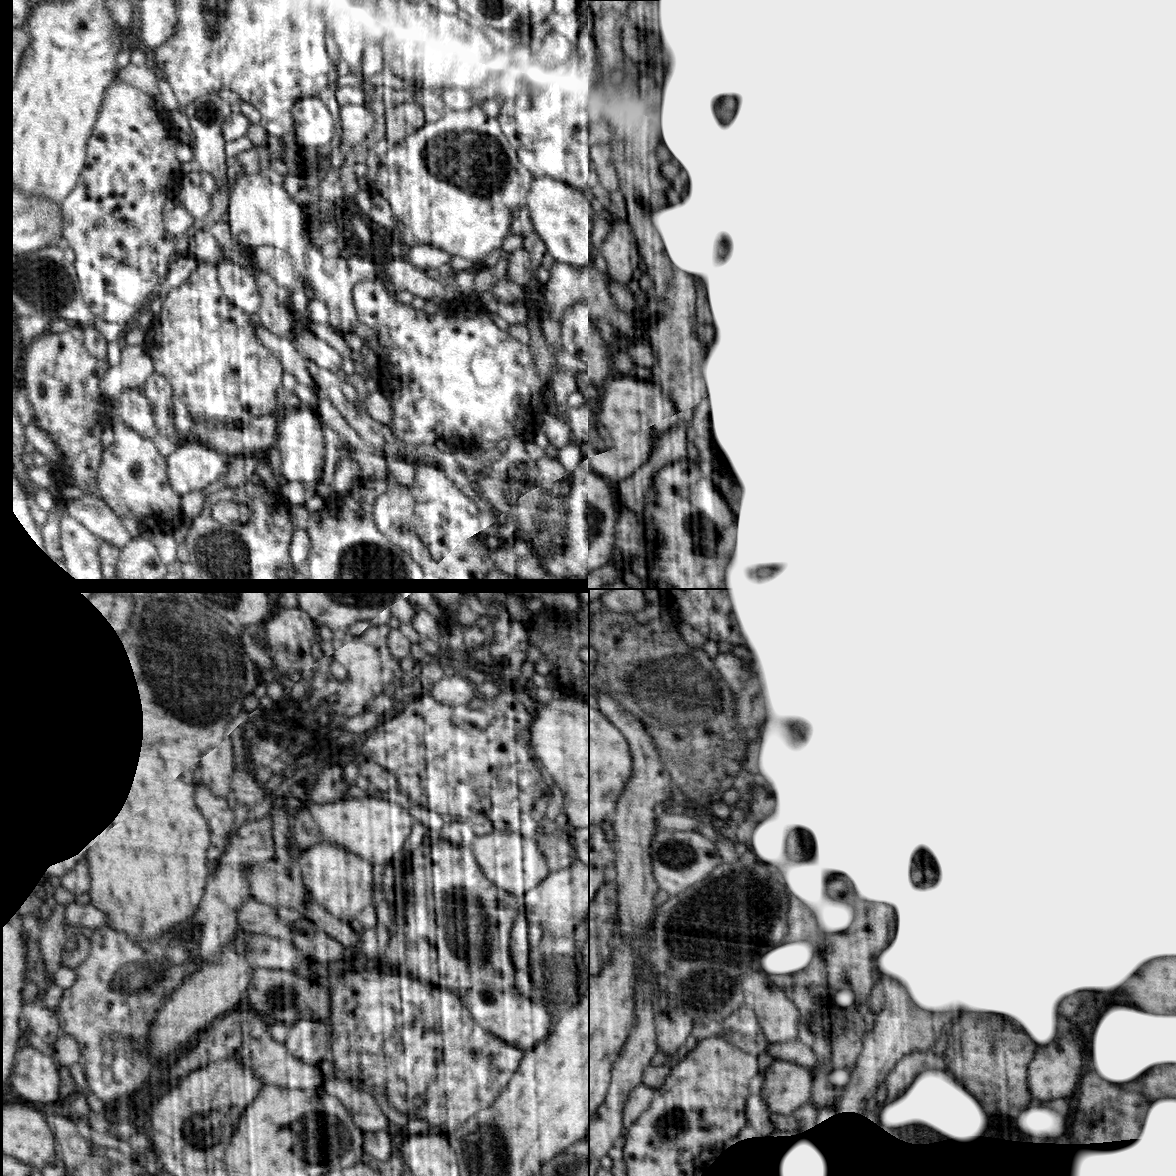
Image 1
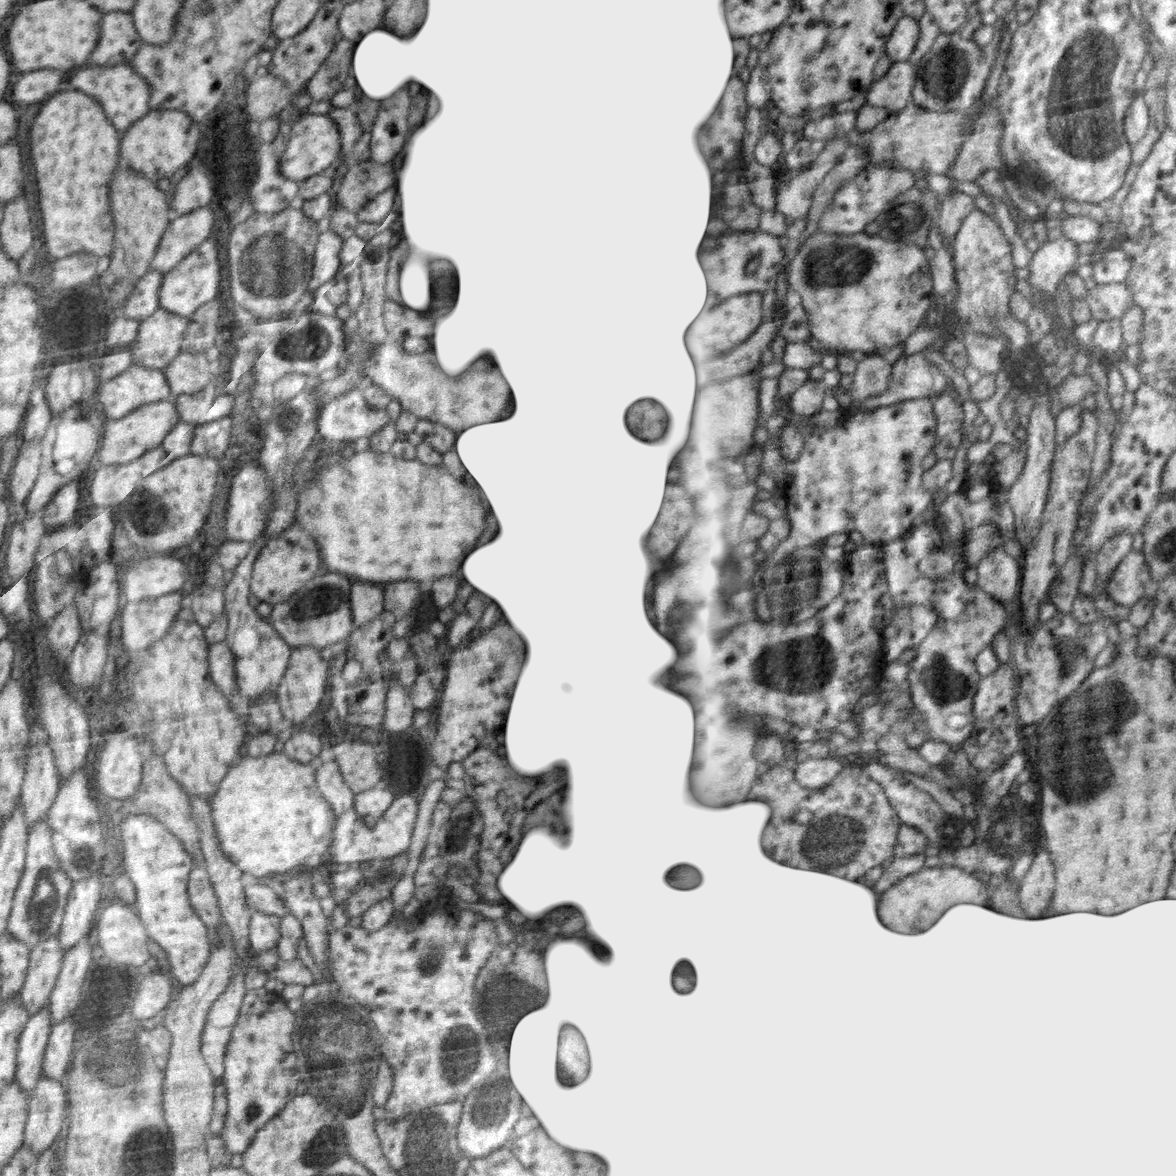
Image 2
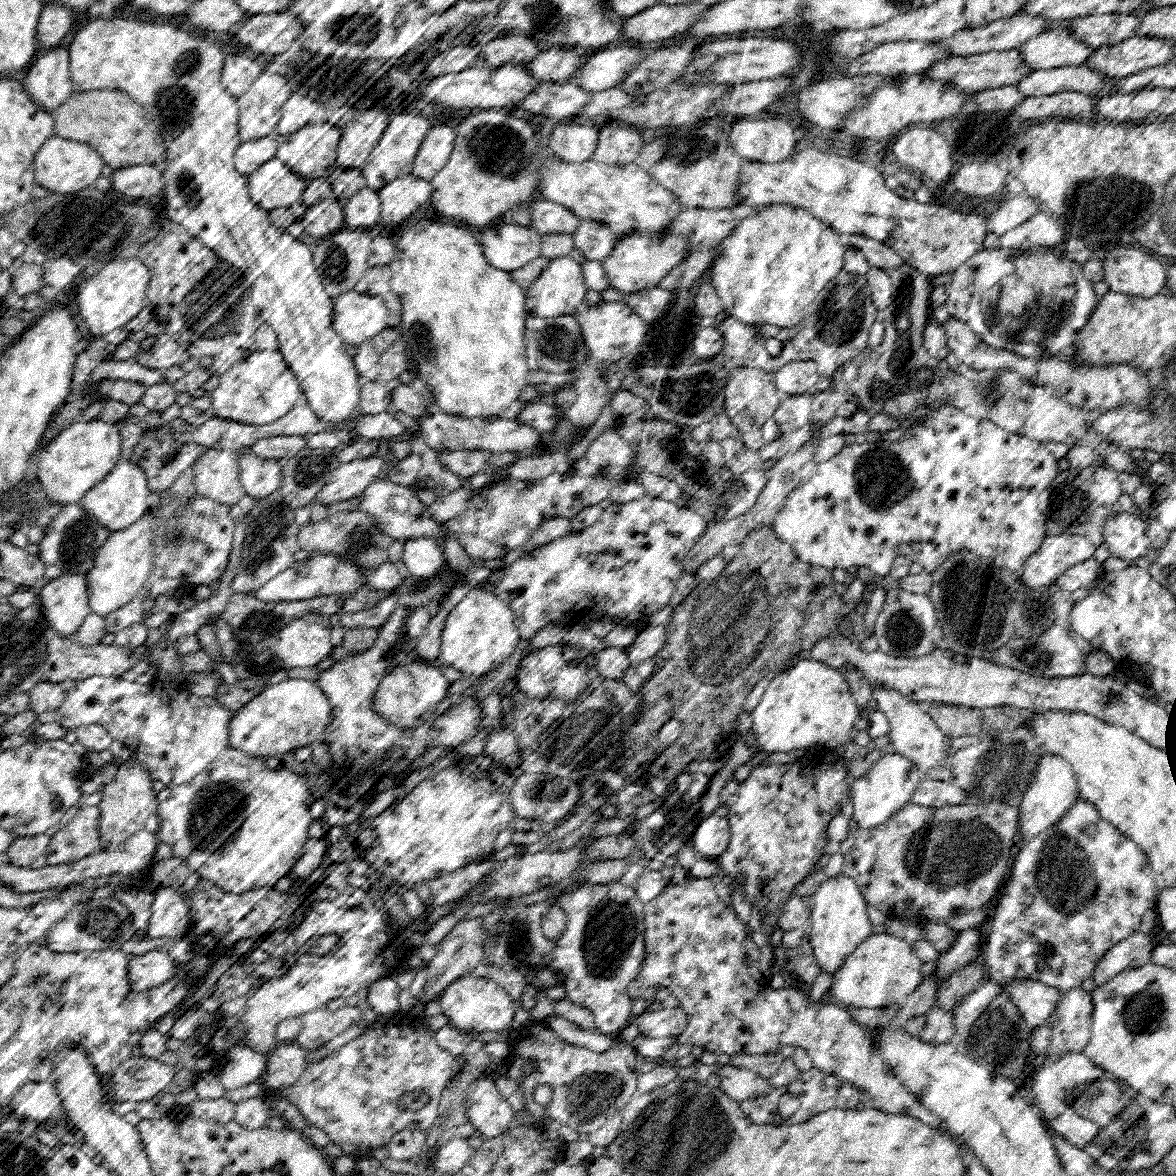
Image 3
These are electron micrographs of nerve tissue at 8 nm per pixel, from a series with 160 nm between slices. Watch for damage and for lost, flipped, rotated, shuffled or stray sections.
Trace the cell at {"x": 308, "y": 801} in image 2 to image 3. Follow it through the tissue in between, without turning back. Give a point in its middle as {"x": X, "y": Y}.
{"x": 771, "y": 271}

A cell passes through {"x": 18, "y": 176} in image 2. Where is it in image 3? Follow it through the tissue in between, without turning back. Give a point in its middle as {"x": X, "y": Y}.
{"x": 221, "y": 13}

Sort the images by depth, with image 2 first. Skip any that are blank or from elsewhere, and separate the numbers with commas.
2, 1, 3

